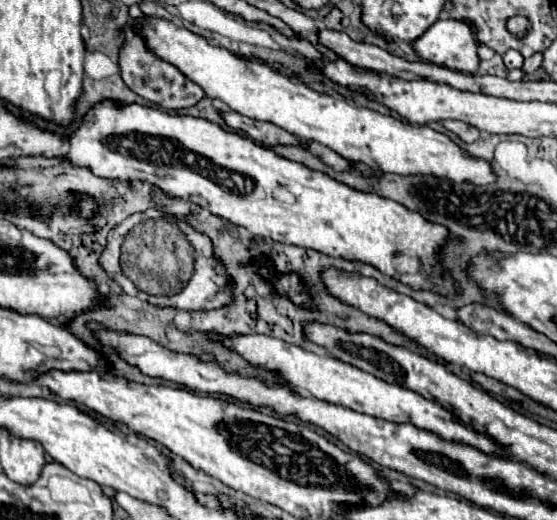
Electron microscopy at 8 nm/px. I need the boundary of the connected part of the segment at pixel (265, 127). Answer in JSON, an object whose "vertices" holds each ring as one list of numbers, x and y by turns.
{"vertices":[[221,110,221,118,225,120,225,124,233,130,241,130,247,136,251,136,257,142,275,146,275,144,297,144,297,138,289,132,285,132,283,128,271,124,271,122,261,122,261,120,253,120,249,116,237,114,233,110]]}

